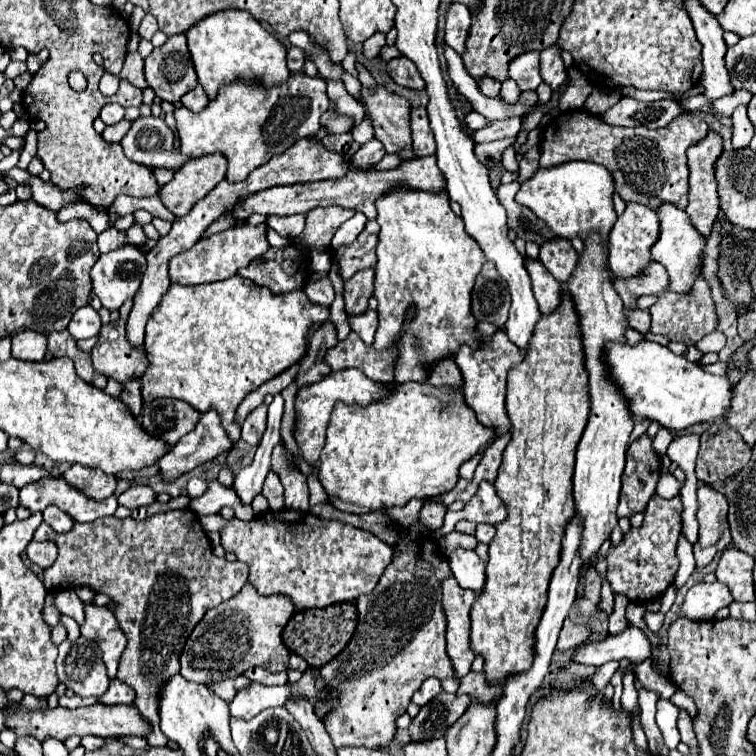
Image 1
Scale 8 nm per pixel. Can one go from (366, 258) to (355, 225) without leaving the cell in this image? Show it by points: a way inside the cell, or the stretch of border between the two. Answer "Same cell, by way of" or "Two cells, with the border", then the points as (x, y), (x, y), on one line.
Two cells, with the border (330, 249), (338, 249), (341, 245), (352, 244), (352, 242), (356, 240), (356, 238), (364, 231), (364, 228), (369, 223)

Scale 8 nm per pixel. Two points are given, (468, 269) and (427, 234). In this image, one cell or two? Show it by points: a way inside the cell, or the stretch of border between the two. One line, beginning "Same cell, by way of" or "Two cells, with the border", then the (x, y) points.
Same cell, by way of (446, 255)

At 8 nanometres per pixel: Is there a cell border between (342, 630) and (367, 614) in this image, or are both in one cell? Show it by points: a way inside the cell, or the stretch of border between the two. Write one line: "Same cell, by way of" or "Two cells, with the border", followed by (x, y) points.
Two cells, with the border (318, 669), (325, 666), (332, 658), (335, 658), (342, 652), (356, 631), (358, 611), (355, 602)

